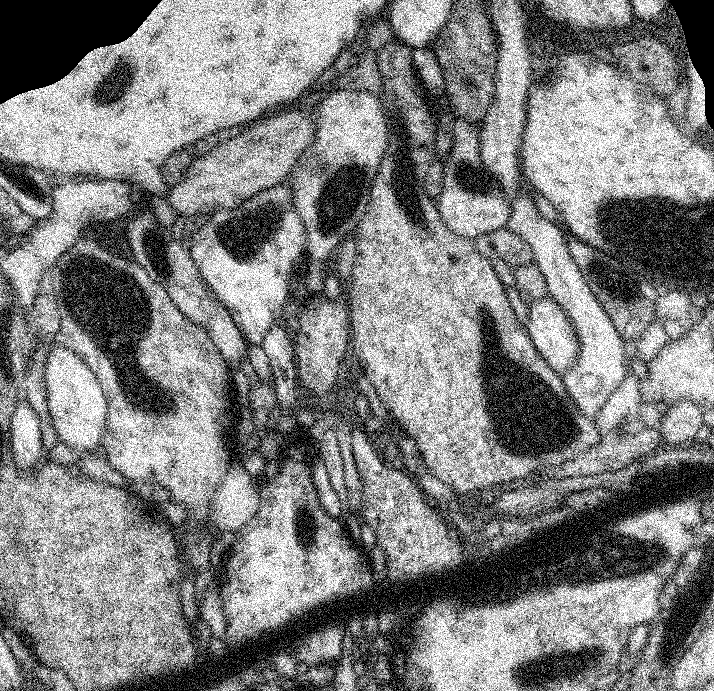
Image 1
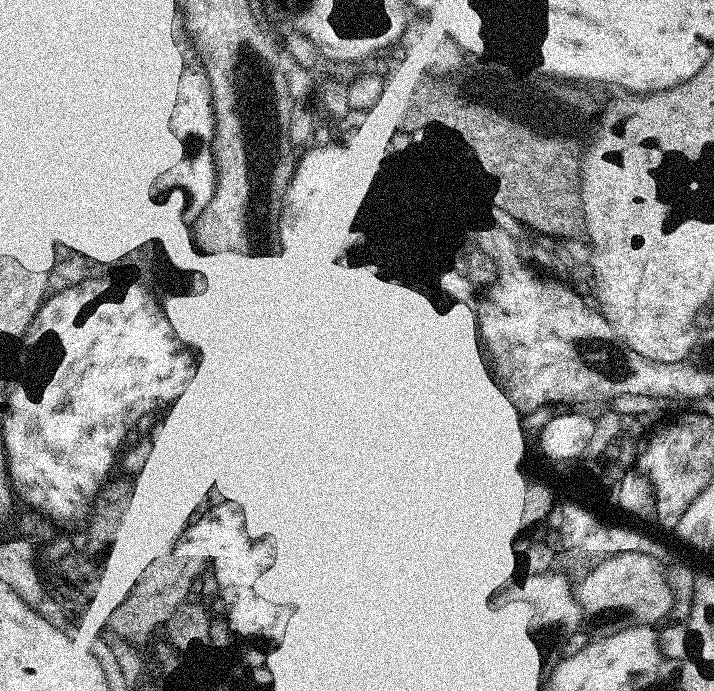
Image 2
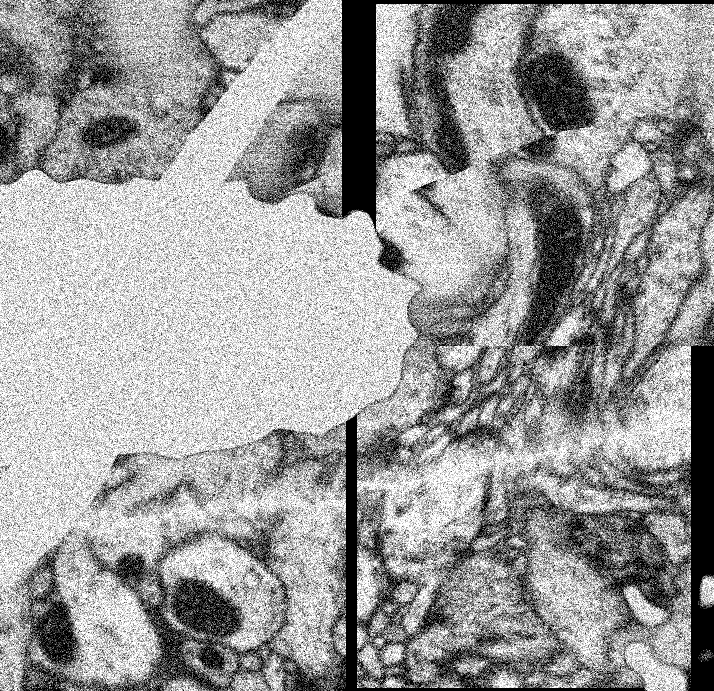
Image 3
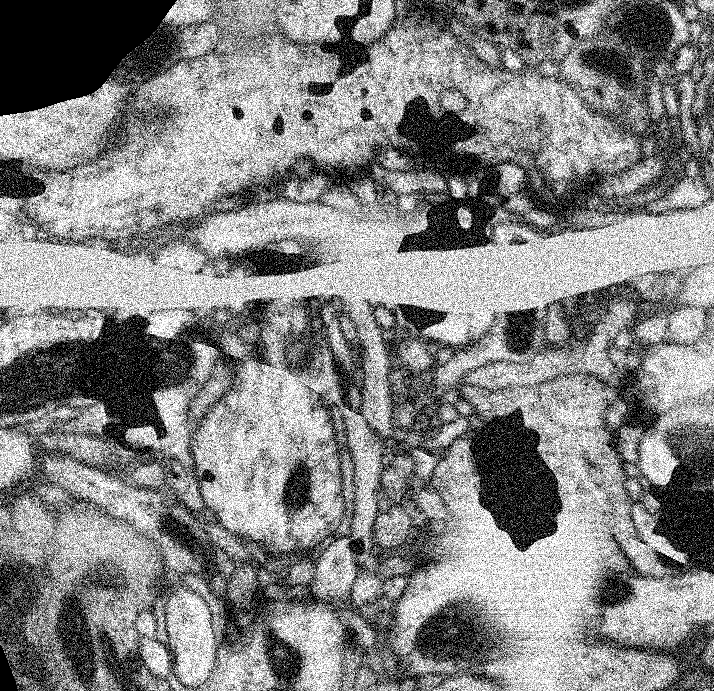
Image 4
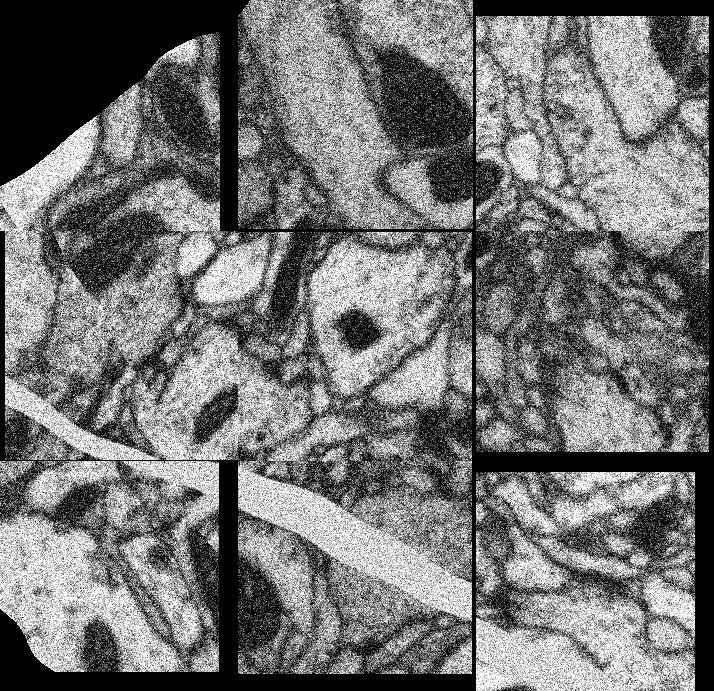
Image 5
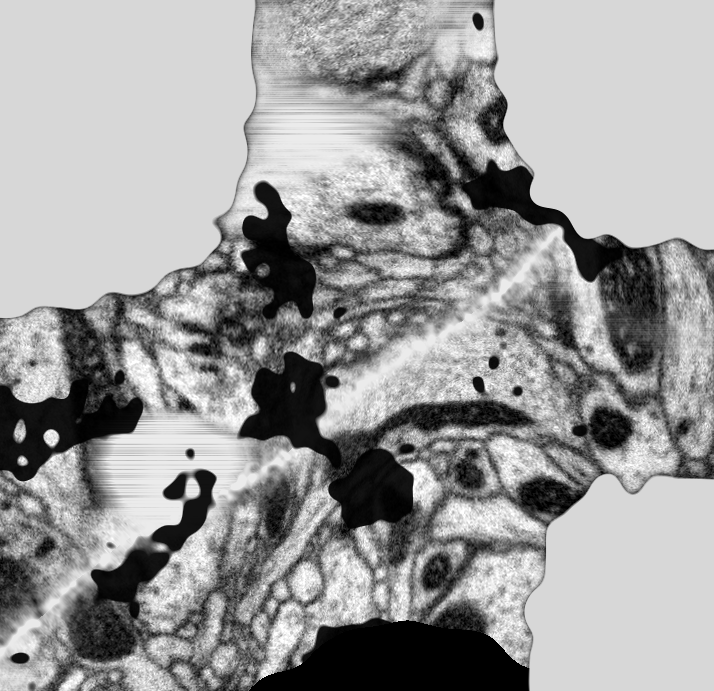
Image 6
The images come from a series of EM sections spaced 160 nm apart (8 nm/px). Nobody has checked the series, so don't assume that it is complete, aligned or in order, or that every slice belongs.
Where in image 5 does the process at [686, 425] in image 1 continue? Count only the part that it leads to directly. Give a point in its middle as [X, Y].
[666, 636]

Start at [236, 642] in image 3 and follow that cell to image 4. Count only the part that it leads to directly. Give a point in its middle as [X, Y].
[683, 458]

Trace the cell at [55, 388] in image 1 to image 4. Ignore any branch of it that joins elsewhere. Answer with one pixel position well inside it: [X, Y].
[192, 642]

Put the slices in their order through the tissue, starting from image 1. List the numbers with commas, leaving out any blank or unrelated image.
1, 6, 4, 5, 3, 2

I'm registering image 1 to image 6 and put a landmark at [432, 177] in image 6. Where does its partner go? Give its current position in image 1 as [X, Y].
[257, 465]

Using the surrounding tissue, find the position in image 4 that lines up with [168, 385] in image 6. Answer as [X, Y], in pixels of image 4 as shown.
[426, 193]

